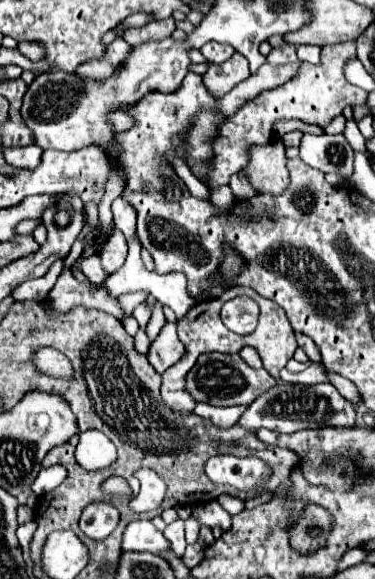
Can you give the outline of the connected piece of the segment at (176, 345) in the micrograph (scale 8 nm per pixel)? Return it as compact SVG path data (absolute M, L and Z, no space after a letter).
M168 322L158 338L150 344L150 350L146 354L148 362L158 370L160 374L166 372L172 364L178 362L178 358L184 356L184 344L178 340L176 334L176 322Z

